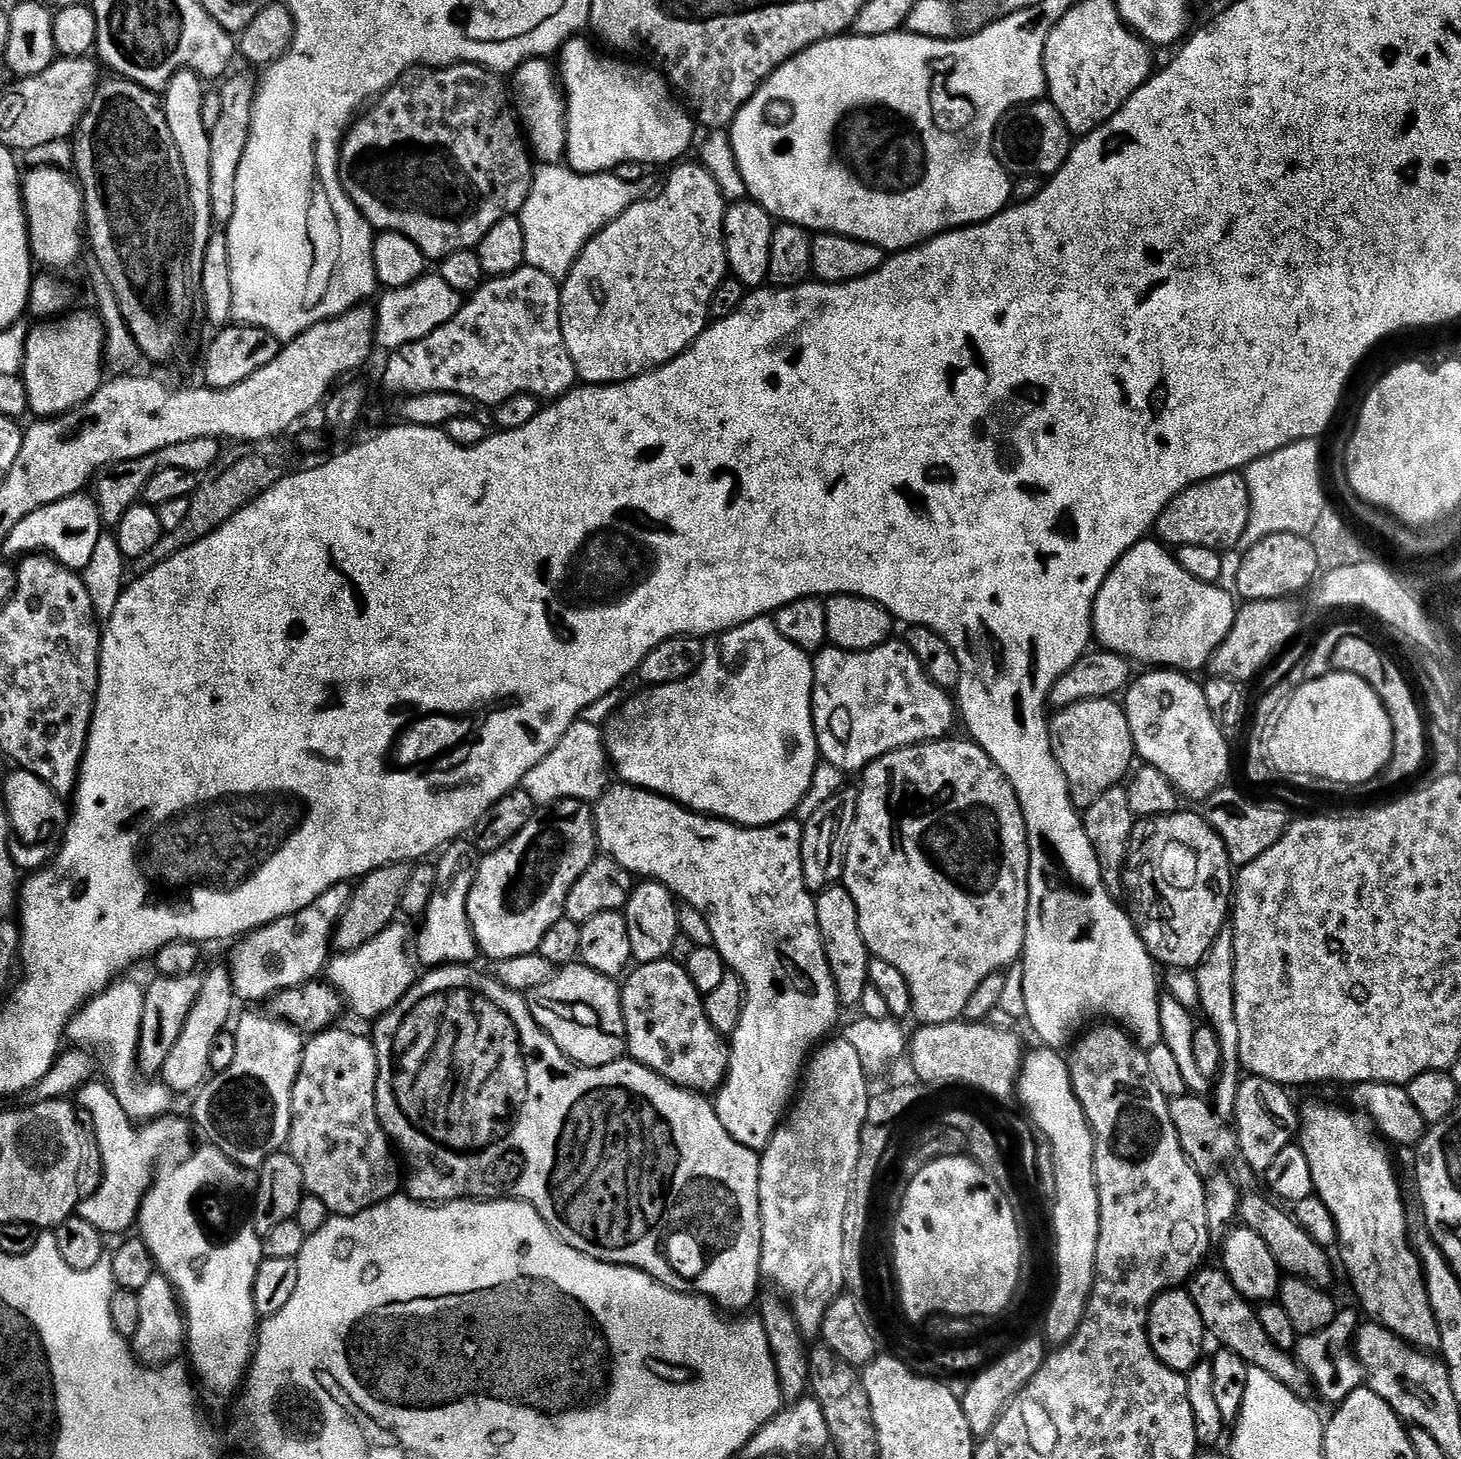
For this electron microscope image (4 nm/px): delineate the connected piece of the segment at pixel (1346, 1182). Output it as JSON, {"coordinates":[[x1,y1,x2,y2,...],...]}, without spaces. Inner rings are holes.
{"coordinates":[[1312,1100,1309,1102,1308,1105,1305,1106,1305,1108,1301,1107,1299,1109,1299,1112,1298,1112,1298,1143,1300,1145,1300,1148,1306,1154,1306,1162,1310,1162,1310,1174,1314,1178,1315,1195,1320,1196,1322,1198,1322,1202,1326,1202,1326,1210,1330,1210,1330,1214,1334,1214,1334,1226,1338,1226,1338,1238,1336,1239,1336,1242,1338,1245,1338,1253,1340,1252,1340,1260,1342,1263,1344,1263,1345,1270,1348,1271,1348,1280,1350,1283,1352,1283,1352,1288,1354,1291,1356,1291,1356,1296,1358,1299,1360,1299,1360,1304,1362,1307,1364,1307,1365,1314,1368,1315,1365,1317,1367,1317,1367,1319,1371,1321,1371,1323,1380,1324,1382,1327,1384,1327,1386,1330,1390,1330,1396,1336,1401,1336,1402,1339,1404,1339,1404,1341,1407,1344,1412,1345,1412,1347,1414,1348,1419,1348,1429,1354,1439,1353,1440,1352,1440,1327,1438,1326,1438,1322,1434,1318,1434,1310,1430,1306,1430,1298,1428,1297,1428,1290,1424,1286,1424,1269,1420,1263,1419,1255,1415,1247,1413,1247,1413,1245,1410,1243,1410,1236,1408,1240,1408,1212,1406,1209,1404,1209,1404,1192,1402,1189,1400,1189,1400,1180,1398,1177,1396,1177,1396,1168,1394,1165,1392,1165,1392,1156,1390,1153,1387,1152,1386,1149,1383,1148,1383,1146,1385,1147,1385,1145,1381,1143,1379,1139,1376,1139,1377,1141,1372,1140,1373,1133,1369,1131,1367,1127,1365,1127,1366,1129,1364,1129,1363,1126,1360,1125,1359,1122,1356,1121,1355,1118,1351,1116,1351,1114,1353,1115,1353,1113,1349,1111,1347,1107,1345,1108,1346,1109,1339,1108,1339,1106,1336,1104,1327,1104,1327,1102,1324,1100]]}

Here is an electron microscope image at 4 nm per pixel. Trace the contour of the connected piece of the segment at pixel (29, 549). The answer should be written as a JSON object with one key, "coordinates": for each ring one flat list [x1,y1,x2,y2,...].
{"coordinates":[[88,494,67,496,64,500,54,502,50,506,42,506,34,510,34,514,26,514,2,545,2,552,15,558,23,558,29,554,47,554,52,559,73,570,82,570,90,557,94,555,94,546,98,546,98,538,102,534,100,508,95,499]]}

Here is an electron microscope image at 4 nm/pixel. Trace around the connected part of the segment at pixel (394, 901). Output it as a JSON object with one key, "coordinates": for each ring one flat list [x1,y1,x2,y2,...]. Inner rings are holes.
{"coordinates":[[411,863,387,864,363,877,353,887,350,902,332,934,332,948,337,953,353,952,366,946,366,942,378,938,382,930,386,930,394,923,400,912,402,893,406,890,406,882,410,882,412,869]]}

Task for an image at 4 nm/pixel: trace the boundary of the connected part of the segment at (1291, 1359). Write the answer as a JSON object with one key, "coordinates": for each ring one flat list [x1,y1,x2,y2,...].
{"coordinates":[[1204,1266,1193,1272,1191,1280,1186,1285,1188,1297,1194,1302,1194,1306,1198,1306,1198,1314,1202,1314,1205,1333,1211,1339,1213,1336,1220,1348,1230,1349,1251,1367,1266,1370,1270,1378,1278,1378,1278,1382,1282,1382,1282,1386,1289,1388,1295,1396,1311,1401,1314,1389,1307,1370,1301,1366,1292,1352,1284,1352,1278,1346,1274,1346,1274,1342,1270,1342,1266,1330,1262,1330,1257,1309,1236,1289,1234,1282,1230,1282,1223,1267,1208,1267]]}

